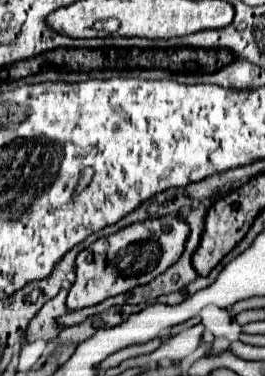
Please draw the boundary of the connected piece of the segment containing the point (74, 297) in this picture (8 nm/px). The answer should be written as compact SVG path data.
M165 215L161 219L147 219L133 223L115 235L95 241L89 249L77 255L77 279L67 295L69 309L83 309L97 305L107 297L127 293L139 285L147 285L157 275L165 273L179 261L189 237L189 225L179 215Z

